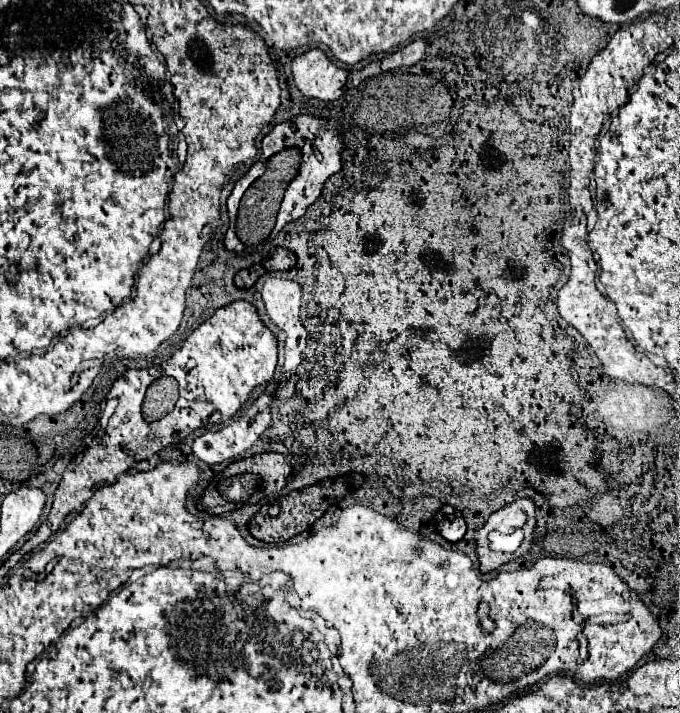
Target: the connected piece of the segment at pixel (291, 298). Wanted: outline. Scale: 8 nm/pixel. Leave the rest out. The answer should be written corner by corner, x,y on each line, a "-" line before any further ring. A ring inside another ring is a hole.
269,276
263,288
263,300
265,300
265,308
271,320
287,334
285,360
293,360
293,368
297,368
301,362
301,354
307,346
307,338
309,338
307,328
299,318
301,286
293,278
289,282
289,278

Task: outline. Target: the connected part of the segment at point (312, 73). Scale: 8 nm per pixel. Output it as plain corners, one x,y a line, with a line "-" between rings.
319,49
307,50
291,62
295,86
307,98
337,100
347,88
347,70
337,68

